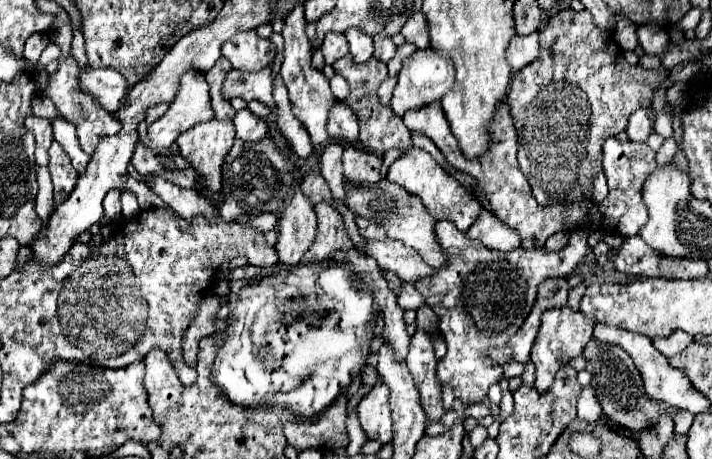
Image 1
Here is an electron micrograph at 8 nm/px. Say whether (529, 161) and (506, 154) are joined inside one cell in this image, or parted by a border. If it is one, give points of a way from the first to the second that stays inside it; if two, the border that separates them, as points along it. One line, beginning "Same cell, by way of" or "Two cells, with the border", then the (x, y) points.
Two cells, with the border (513, 116), (519, 143), (517, 160), (536, 200)

